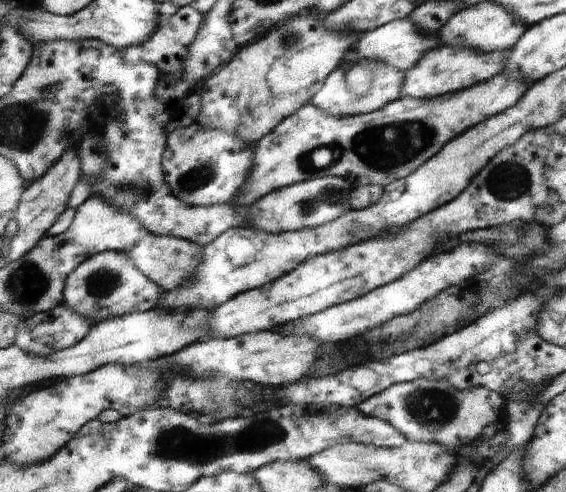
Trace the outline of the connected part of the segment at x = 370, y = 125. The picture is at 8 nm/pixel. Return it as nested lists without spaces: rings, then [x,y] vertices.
[[[499,73],[491,80],[470,86],[464,91],[433,98],[401,97],[377,111],[353,116],[326,114],[323,109],[318,109],[309,102],[283,120],[274,131],[255,142],[249,184],[239,194],[235,204],[251,207],[269,192],[329,176],[345,178],[349,182],[354,182],[356,186],[373,184],[383,188],[388,187],[395,180],[412,175],[417,168],[438,155],[445,144],[452,142],[457,136],[464,135],[475,124],[515,106],[533,83],[523,75],[509,76]]]

